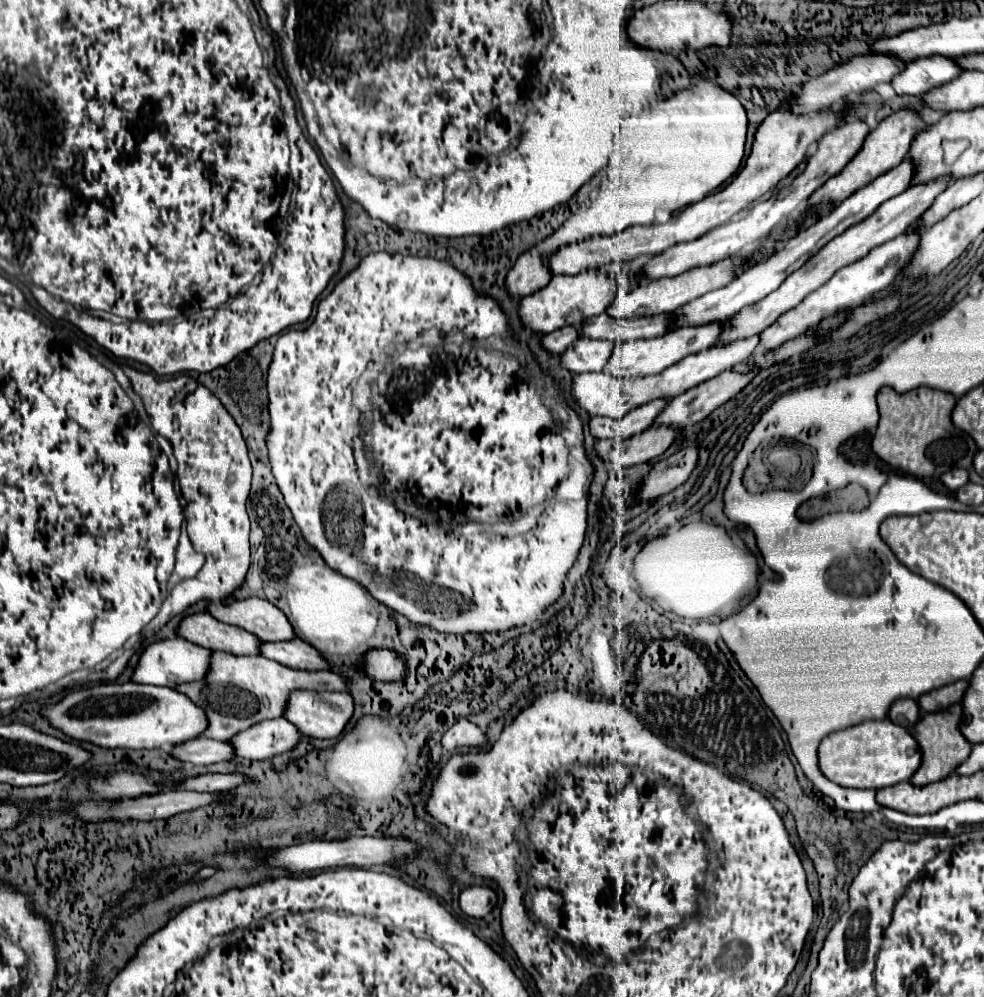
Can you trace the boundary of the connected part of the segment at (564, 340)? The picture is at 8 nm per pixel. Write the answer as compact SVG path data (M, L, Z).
M563 326L561 330L555 330L547 336L543 336L543 346L555 354L565 352L575 340L579 338L579 326Z

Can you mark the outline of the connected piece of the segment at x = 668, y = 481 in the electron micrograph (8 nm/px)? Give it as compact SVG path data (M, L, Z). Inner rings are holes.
M683 448L677 454L659 460L653 470L645 476L645 484L639 492L641 500L655 500L665 492L675 490L685 484L699 460L699 448Z

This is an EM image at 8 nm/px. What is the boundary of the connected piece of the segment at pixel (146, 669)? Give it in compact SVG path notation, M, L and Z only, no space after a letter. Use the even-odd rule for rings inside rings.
M173 638L173 640L163 640L155 642L145 648L145 652L139 658L139 666L133 674L133 682L139 684L153 684L153 686L179 686L185 682L195 682L203 680L207 676L207 660L211 660L211 650L203 646L195 646L189 640L183 638Z

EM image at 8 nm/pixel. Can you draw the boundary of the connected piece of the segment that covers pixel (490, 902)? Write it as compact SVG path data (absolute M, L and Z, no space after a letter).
M465 886L459 896L459 906L467 916L483 918L497 904L497 892L489 886Z

